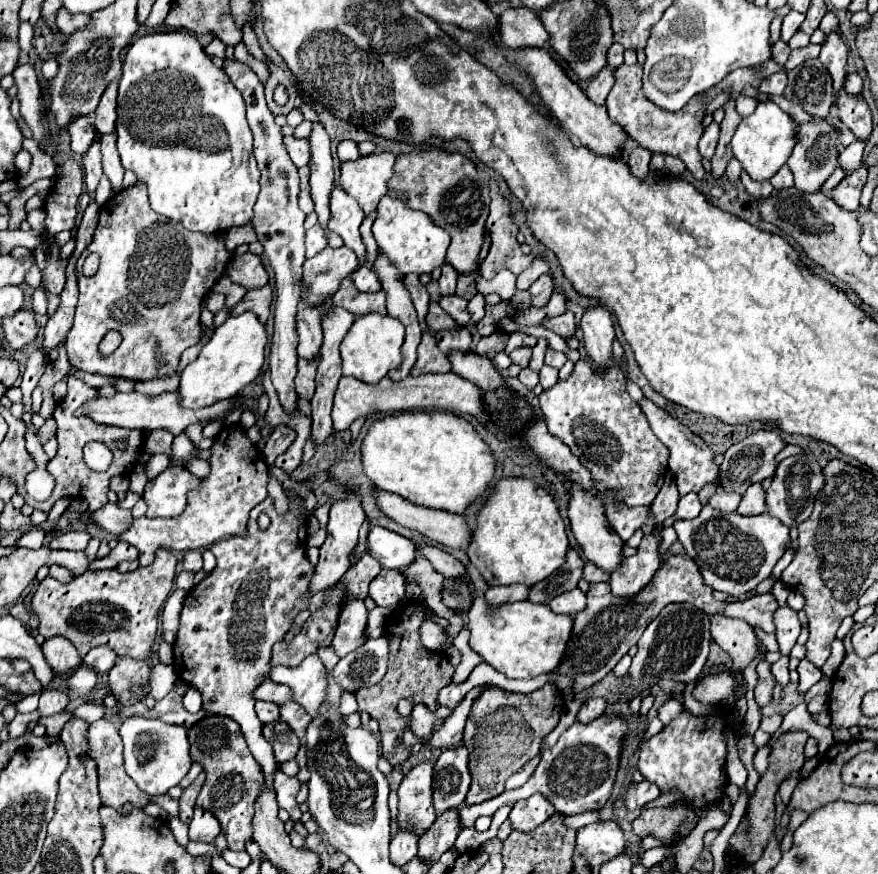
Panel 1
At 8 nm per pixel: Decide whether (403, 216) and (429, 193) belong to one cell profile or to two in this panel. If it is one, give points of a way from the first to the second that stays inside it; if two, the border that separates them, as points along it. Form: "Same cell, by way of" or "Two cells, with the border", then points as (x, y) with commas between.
Two cells, with the border (390, 192), (401, 196), (407, 205), (414, 210), (425, 212), (438, 226), (441, 226), (448, 232), (451, 244), (445, 257), (445, 263)

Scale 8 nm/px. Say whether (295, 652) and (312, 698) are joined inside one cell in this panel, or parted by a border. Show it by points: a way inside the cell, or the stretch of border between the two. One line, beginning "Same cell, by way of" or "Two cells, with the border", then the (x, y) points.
Two cells, with the border (273, 667), (279, 665), (294, 667), (300, 665), (309, 655), (316, 653)

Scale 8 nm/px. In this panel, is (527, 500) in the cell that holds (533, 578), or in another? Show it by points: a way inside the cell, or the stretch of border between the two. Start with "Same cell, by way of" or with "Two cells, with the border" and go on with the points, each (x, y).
Same cell, by way of (521, 539)

